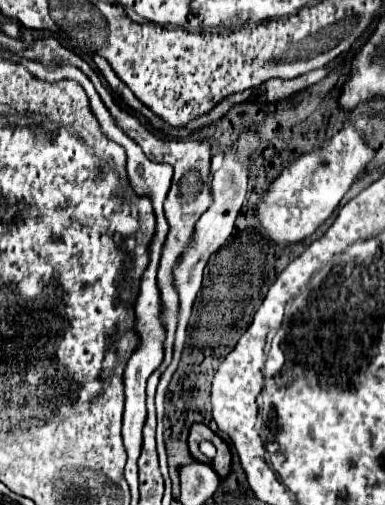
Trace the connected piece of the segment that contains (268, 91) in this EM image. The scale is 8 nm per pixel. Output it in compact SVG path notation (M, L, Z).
M319 68L319 70L307 72L307 74L303 74L303 76L297 76L297 78L293 78L293 80L273 78L273 80L269 80L269 82L265 82L261 100L263 100L263 102L277 102L277 100L289 98L291 94L295 94L295 92L299 92L299 90L305 90L307 86L317 84L317 82L323 80L327 74L329 74L327 68Z

